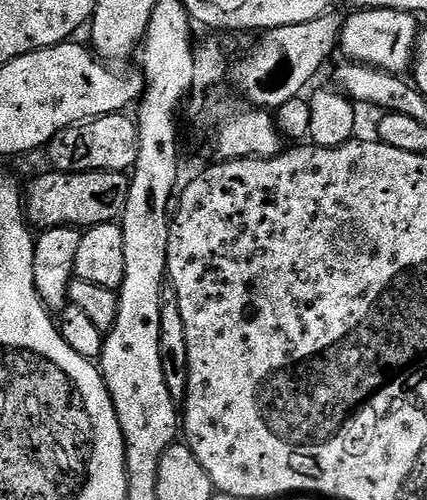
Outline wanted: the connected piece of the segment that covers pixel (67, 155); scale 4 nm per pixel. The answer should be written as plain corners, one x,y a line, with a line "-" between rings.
129,113
109,114
69,126
51,140
48,147
49,165
63,174
83,174
93,170
133,171
140,152
138,123

